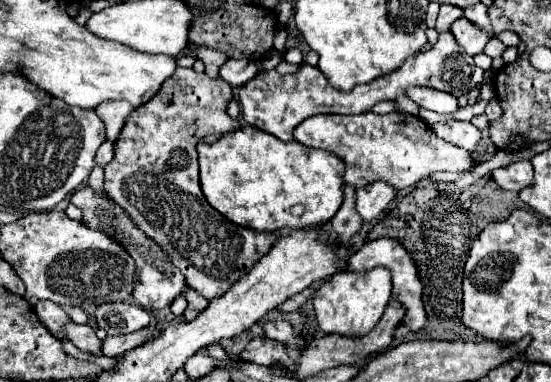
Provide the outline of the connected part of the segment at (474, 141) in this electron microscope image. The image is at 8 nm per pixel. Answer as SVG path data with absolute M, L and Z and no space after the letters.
M447 120L447 122L439 122L433 126L433 132L455 144L455 146L461 146L461 148L467 148L469 152L475 150L475 146L479 144L481 140L481 132L471 124L471 122L459 122L459 120Z

